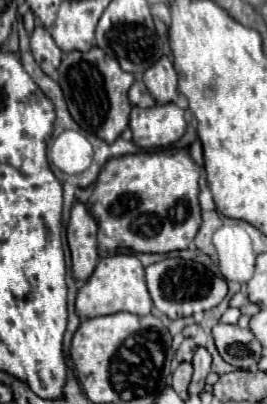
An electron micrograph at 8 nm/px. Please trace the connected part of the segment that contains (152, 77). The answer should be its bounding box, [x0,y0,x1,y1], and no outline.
[143,57,177,105]

